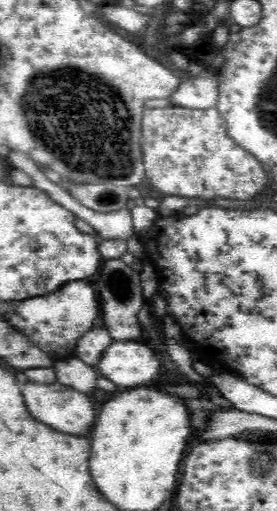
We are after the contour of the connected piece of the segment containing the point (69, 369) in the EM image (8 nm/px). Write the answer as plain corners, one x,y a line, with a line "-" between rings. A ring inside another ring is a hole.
79,357
56,360
53,364
57,383
64,384
82,393
91,393
97,386
97,372

